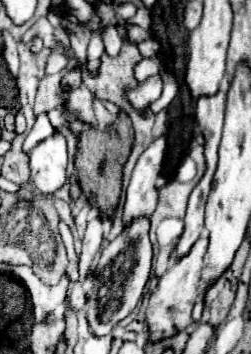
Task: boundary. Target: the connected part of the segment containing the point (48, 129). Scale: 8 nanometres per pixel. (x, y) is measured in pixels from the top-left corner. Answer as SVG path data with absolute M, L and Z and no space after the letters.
M40 114L40 116L36 118L36 124L32 126L30 134L26 136L26 140L24 140L24 144L22 144L22 152L28 154L40 140L44 140L44 138L48 138L48 136L52 136L52 134L54 134L54 128L52 128L48 116L46 116L46 114Z

